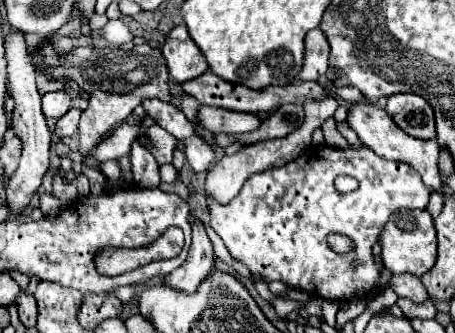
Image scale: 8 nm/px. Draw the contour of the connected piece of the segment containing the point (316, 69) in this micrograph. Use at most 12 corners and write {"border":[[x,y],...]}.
{"border":[[317,28],[305,38],[299,80],[317,80],[329,68],[325,34]]}

